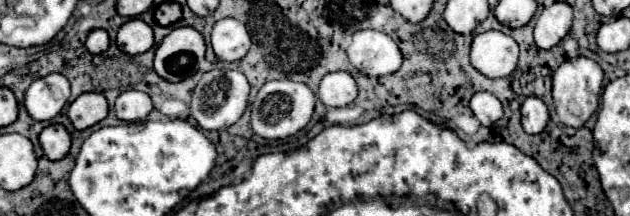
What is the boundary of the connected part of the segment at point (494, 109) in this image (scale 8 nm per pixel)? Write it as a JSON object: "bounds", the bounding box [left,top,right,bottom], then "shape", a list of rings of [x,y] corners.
{"bounds":[471,91,503,127],"shape":[[[485,91],[473,95],[471,111],[473,111],[473,115],[479,119],[479,123],[483,127],[491,127],[495,121],[499,121],[503,117],[501,101],[495,95],[485,93]]]}

